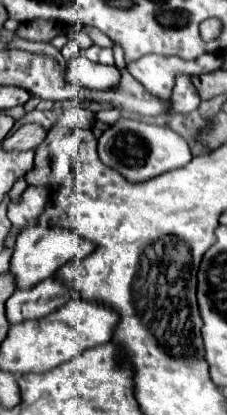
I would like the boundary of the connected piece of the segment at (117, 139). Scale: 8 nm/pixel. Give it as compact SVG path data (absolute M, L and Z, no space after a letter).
M120 118L98 140L98 156L108 166L118 170L128 182L146 182L174 168L182 168L192 160L188 142L166 126L146 124L140 120Z

